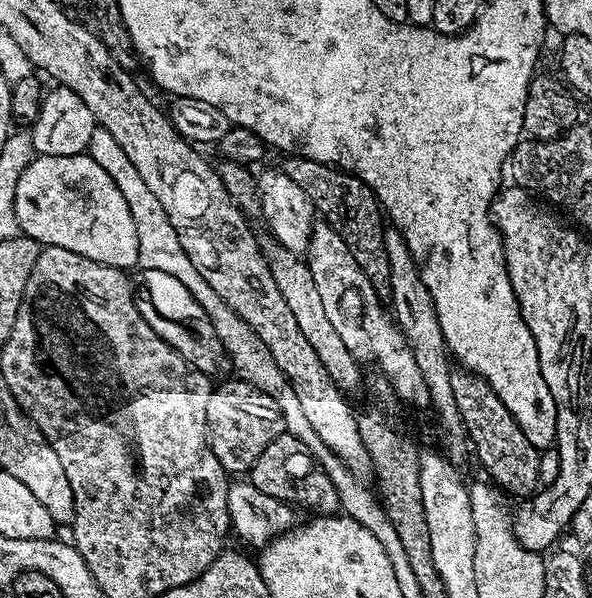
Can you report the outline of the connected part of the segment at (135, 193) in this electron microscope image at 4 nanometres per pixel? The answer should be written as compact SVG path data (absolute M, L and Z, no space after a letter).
M97 127L89 142L88 154L95 161L98 161L99 165L103 166L103 169L112 177L116 187L123 193L128 208L131 209L132 219L136 223L136 233L139 237L138 266L142 270L162 271L183 283L213 325L231 367L234 364L233 367L238 373L236 375L238 380L249 383L253 388L259 389L260 392L267 394L275 401L284 419L286 432L307 446L308 451L312 453L317 463L330 477L331 483L335 485L336 492L339 494L341 511L350 519L359 521L364 528L373 533L385 551L390 553L403 552L401 537L399 537L392 521L388 519L376 494L371 489L369 491L367 488L361 487L356 475L350 470L352 469L350 464L334 453L319 437L315 427L311 425L294 387L281 371L279 365L275 363L273 355L254 330L252 324L219 297L219 293L211 288L211 285L204 280L198 267L187 257L186 251L179 243L178 233L175 232L175 227L171 225L170 218L167 217L167 211L160 204L159 199L155 197L155 193L144 184L138 170L135 169L135 165L131 164L131 160L127 158L127 153L121 149L119 143L115 141L115 137L102 127Z

